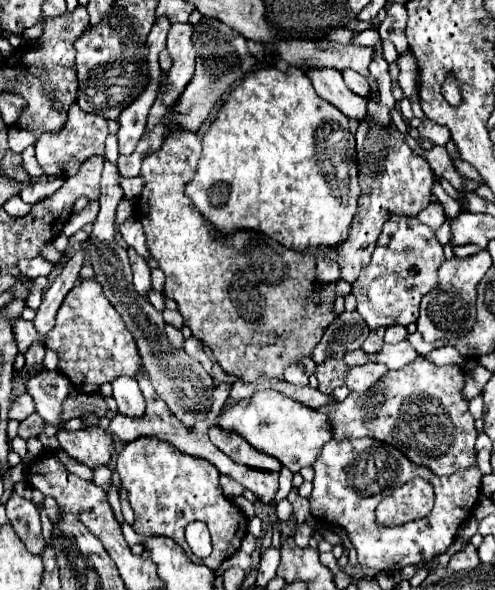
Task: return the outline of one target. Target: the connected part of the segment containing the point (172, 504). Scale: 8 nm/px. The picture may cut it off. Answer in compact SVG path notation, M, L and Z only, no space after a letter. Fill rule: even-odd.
M138 438L122 450L116 460L116 470L120 474L120 482L128 492L130 506L134 510L136 522L134 530L142 536L166 536L172 538L178 546L182 546L188 558L196 564L204 564L210 570L216 570L226 558L230 558L238 548L240 540L246 534L248 522L238 506L234 506L220 488L220 472L214 464L204 458L194 458L190 454L180 452L176 446L160 440L160 438ZM200 520L208 524L212 534L212 556L201 560L188 548L184 531L188 522Z

